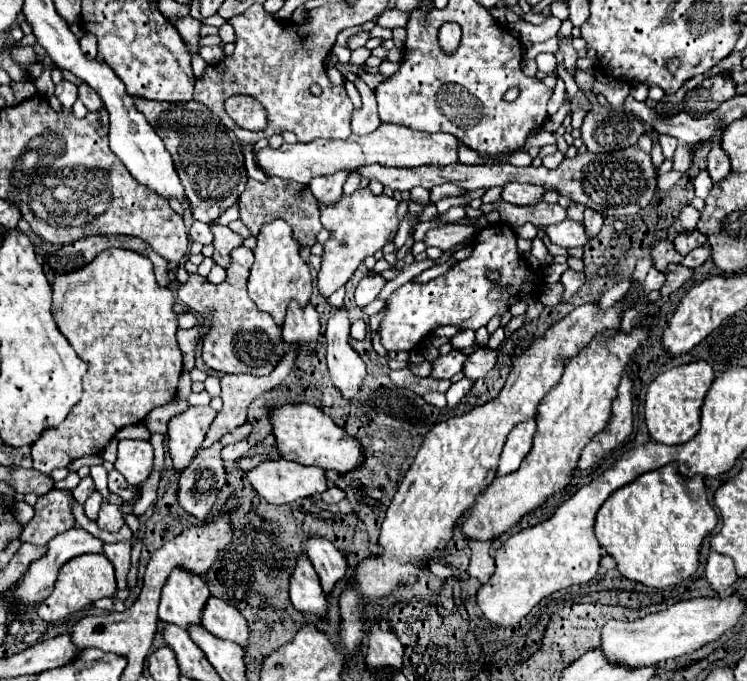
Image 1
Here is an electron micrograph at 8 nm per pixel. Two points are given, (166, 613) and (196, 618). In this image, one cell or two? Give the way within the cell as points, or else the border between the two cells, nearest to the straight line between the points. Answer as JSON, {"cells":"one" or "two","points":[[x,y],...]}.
{"cells":"one","points":[[181,618]]}

